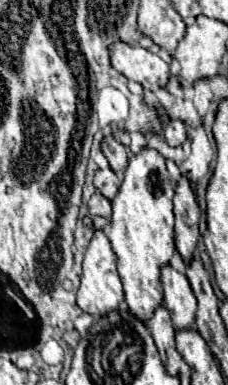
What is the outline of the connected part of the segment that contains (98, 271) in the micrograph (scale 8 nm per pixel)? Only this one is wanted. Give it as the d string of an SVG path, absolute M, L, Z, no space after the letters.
M97 230L95 238L91 240L87 252L85 252L85 260L83 260L83 274L81 274L81 286L77 292L77 306L91 314L91 316L105 316L111 310L119 308L119 302L123 300L123 286L117 274L117 266L115 266L115 254L111 250L111 244L105 236L105 232Z

